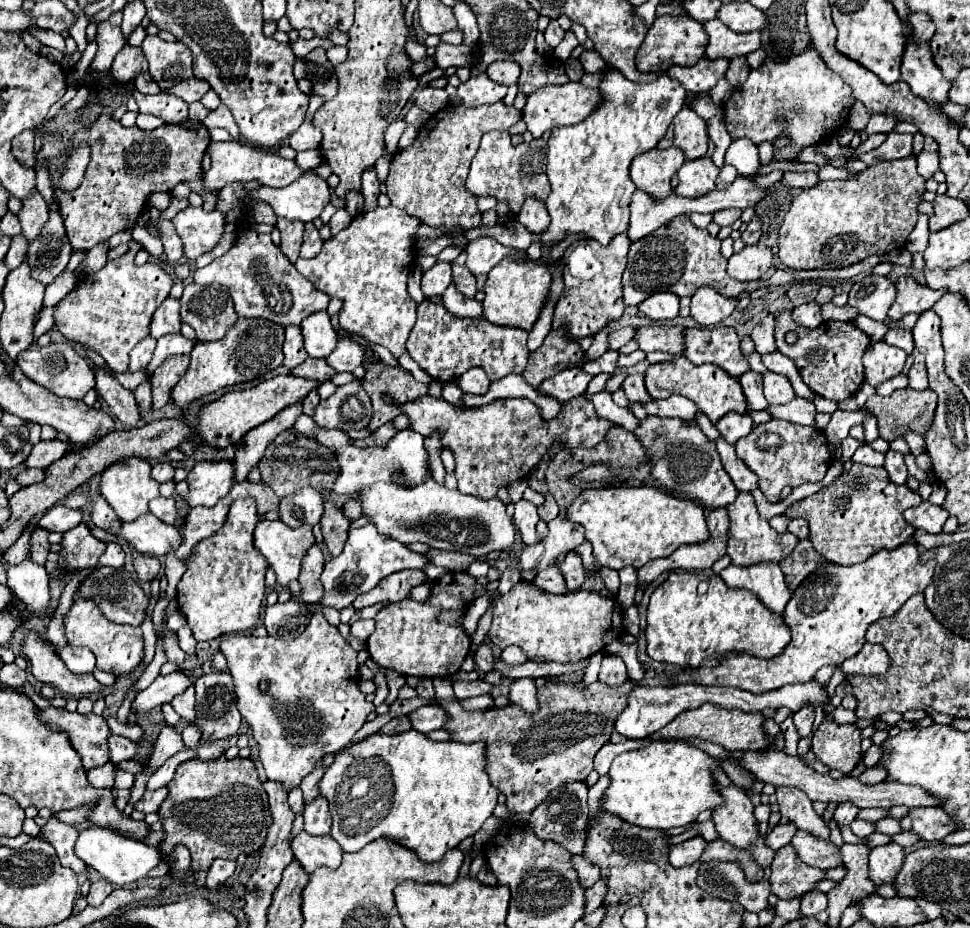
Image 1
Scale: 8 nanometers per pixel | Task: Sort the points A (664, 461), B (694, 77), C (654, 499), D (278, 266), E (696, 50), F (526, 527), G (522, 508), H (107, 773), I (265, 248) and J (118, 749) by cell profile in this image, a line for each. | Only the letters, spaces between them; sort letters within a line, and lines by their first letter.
A
B
C
D I
E
F G
H
J

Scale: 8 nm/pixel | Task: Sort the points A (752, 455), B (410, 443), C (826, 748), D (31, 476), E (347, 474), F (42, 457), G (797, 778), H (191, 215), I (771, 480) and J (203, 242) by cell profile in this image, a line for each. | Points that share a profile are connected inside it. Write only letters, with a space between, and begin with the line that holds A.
A I
B E
C
D
F
G
H J

